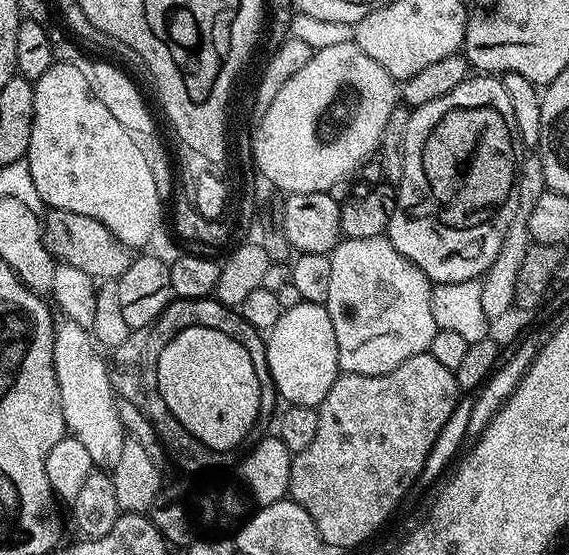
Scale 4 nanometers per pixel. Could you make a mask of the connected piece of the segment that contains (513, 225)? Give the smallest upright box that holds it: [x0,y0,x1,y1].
[481,153,546,320]

